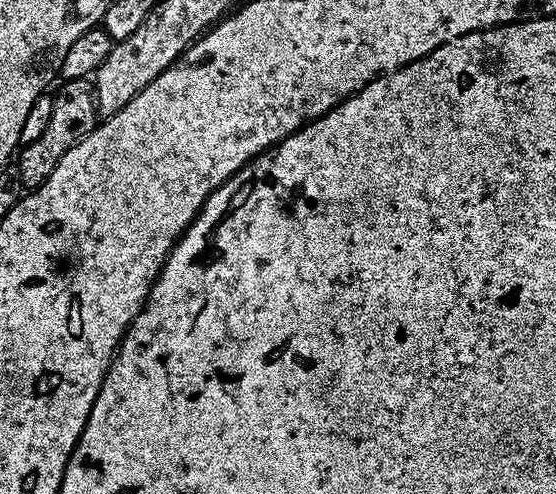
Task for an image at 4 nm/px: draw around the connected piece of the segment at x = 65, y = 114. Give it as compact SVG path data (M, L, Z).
M69 78L63 85L60 91L55 91L52 99L50 124L42 128L42 136L38 136L38 140L27 143L19 151L18 173L21 187L38 188L43 182L47 182L50 172L58 168L58 160L62 160L62 156L66 156L66 152L70 152L74 144L81 142L98 125L93 83L86 78Z

